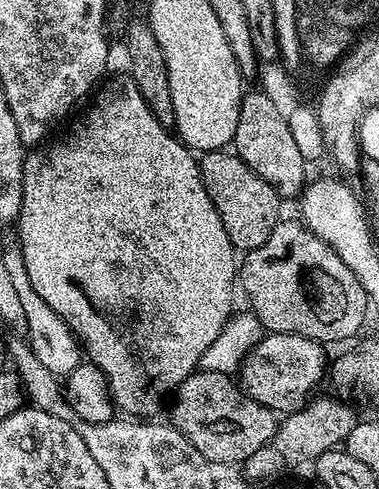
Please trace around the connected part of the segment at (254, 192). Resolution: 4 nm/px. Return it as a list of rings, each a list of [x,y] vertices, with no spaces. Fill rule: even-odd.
[[[232,151],[205,152],[198,164],[202,183],[222,219],[222,227],[226,227],[226,235],[230,235],[233,250],[247,251],[262,247],[262,243],[270,239],[270,231],[274,231],[274,227],[282,220],[282,198],[274,191],[274,187],[270,187],[266,179],[259,177]]]

